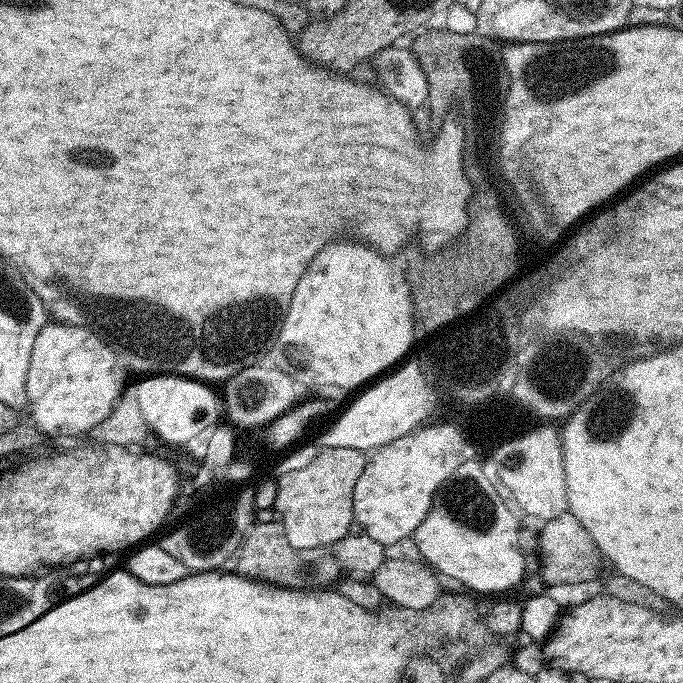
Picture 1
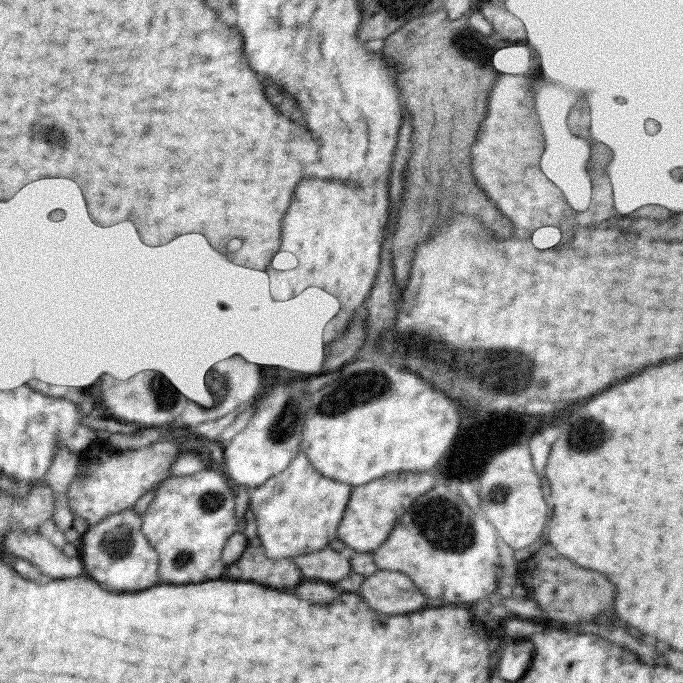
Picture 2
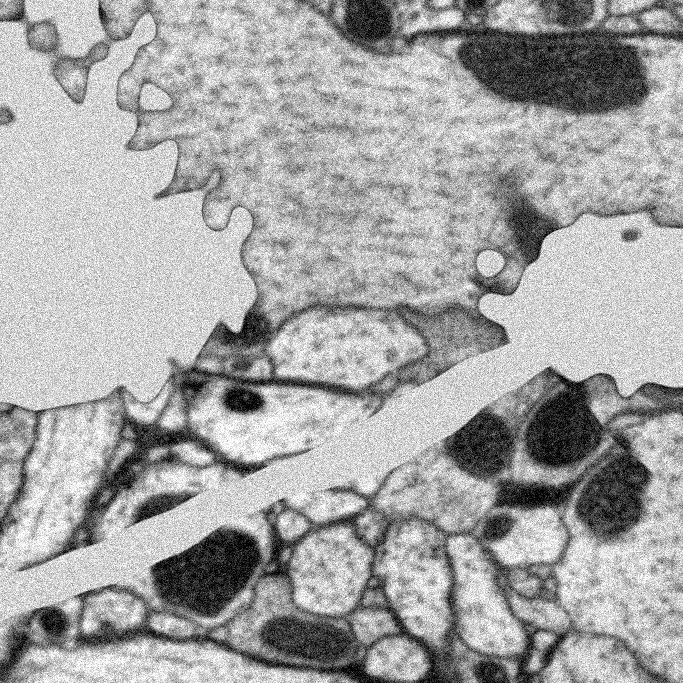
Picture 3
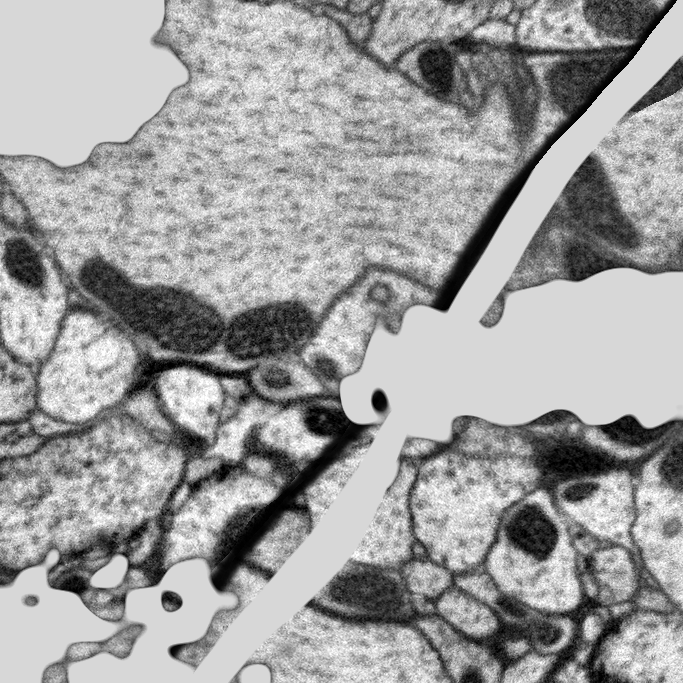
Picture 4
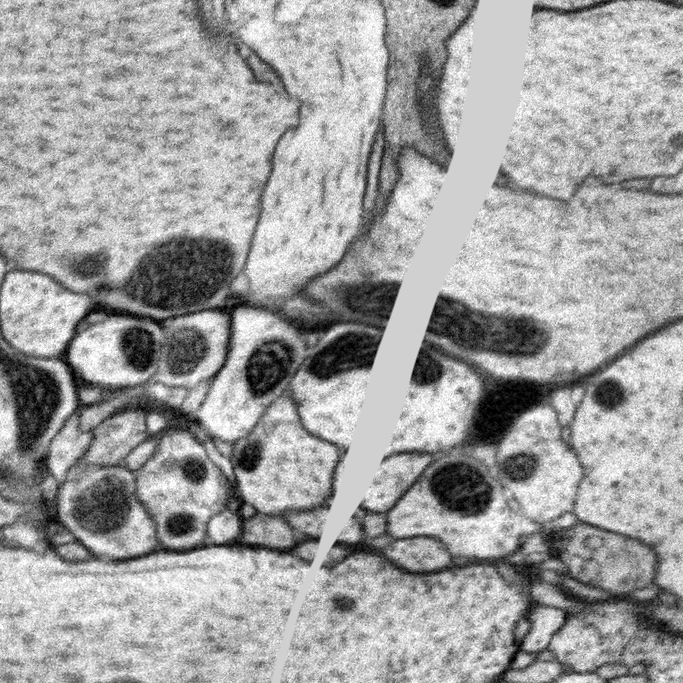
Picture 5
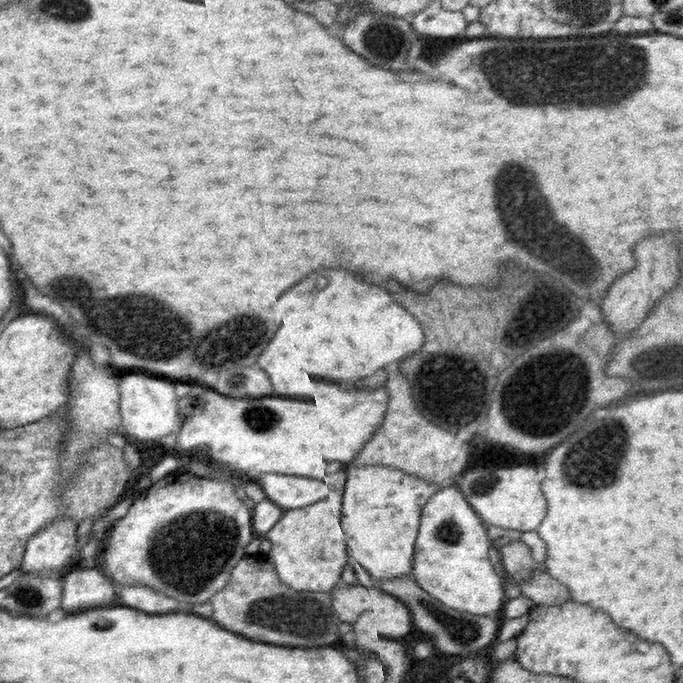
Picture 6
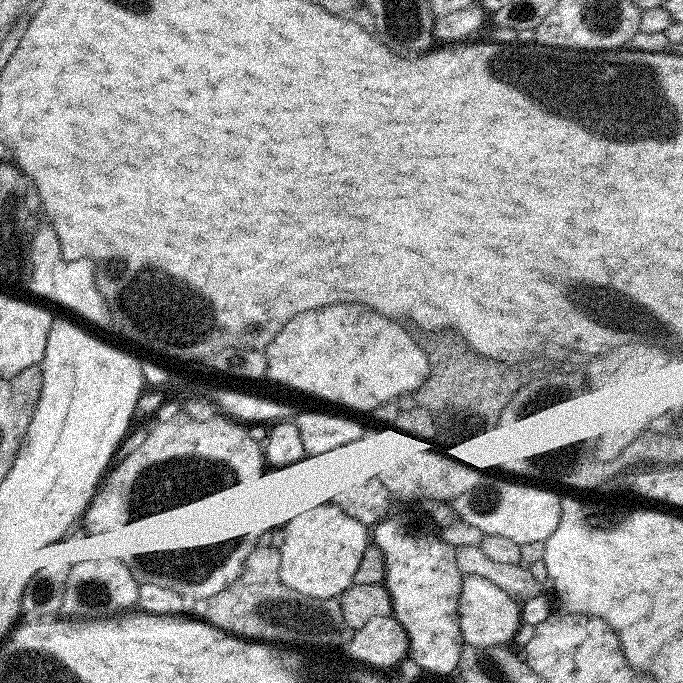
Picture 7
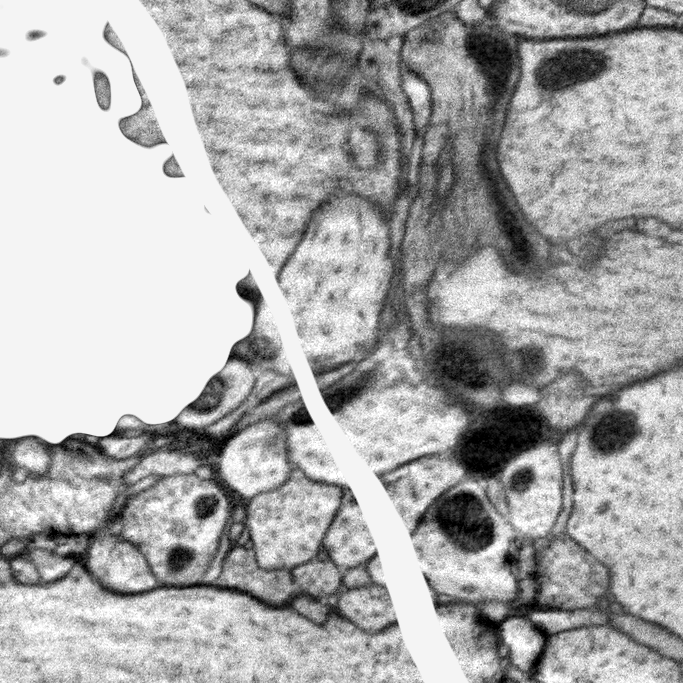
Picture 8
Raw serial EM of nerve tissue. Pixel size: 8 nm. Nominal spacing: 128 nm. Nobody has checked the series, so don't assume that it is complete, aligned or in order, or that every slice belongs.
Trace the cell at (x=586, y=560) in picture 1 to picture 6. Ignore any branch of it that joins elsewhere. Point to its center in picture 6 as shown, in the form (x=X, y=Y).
(x=516, y=558)

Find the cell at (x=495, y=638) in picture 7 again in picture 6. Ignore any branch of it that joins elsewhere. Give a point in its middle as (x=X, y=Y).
(x=452, y=564)

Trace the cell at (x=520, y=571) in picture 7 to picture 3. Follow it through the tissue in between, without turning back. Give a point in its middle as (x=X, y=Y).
(x=545, y=614)

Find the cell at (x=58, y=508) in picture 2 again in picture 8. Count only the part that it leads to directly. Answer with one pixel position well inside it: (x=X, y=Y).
(x=32, y=454)

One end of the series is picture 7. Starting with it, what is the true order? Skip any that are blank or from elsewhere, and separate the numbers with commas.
7, 3, 6, 4, 1, 8, 2, 5

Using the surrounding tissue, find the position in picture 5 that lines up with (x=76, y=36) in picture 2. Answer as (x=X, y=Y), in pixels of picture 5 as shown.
(x=70, y=9)

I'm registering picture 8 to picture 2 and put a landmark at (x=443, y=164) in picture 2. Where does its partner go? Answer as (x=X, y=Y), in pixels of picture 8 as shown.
(x=456, y=158)

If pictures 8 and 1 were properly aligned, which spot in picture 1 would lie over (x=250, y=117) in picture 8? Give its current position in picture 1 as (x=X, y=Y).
(x=239, y=129)

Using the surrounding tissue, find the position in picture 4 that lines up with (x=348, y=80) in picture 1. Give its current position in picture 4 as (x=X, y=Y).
(x=389, y=87)

